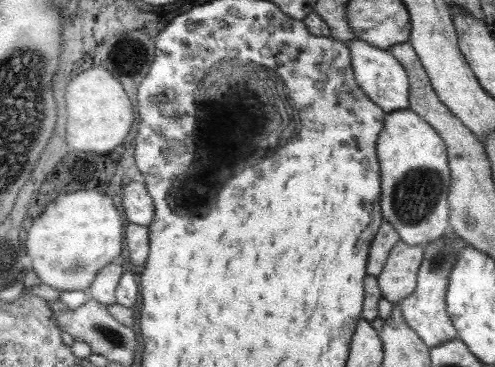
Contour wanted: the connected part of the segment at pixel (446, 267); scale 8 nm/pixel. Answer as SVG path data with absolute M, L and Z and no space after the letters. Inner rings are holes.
M444 235L441 239L433 240L433 242L424 246L425 256L418 272L418 284L413 294L406 296L398 303L406 323L431 348L457 338L457 329L446 310L446 293L449 291L451 271L458 264L458 256L465 249L466 243L461 238L455 238L451 244L447 244L445 238Z

